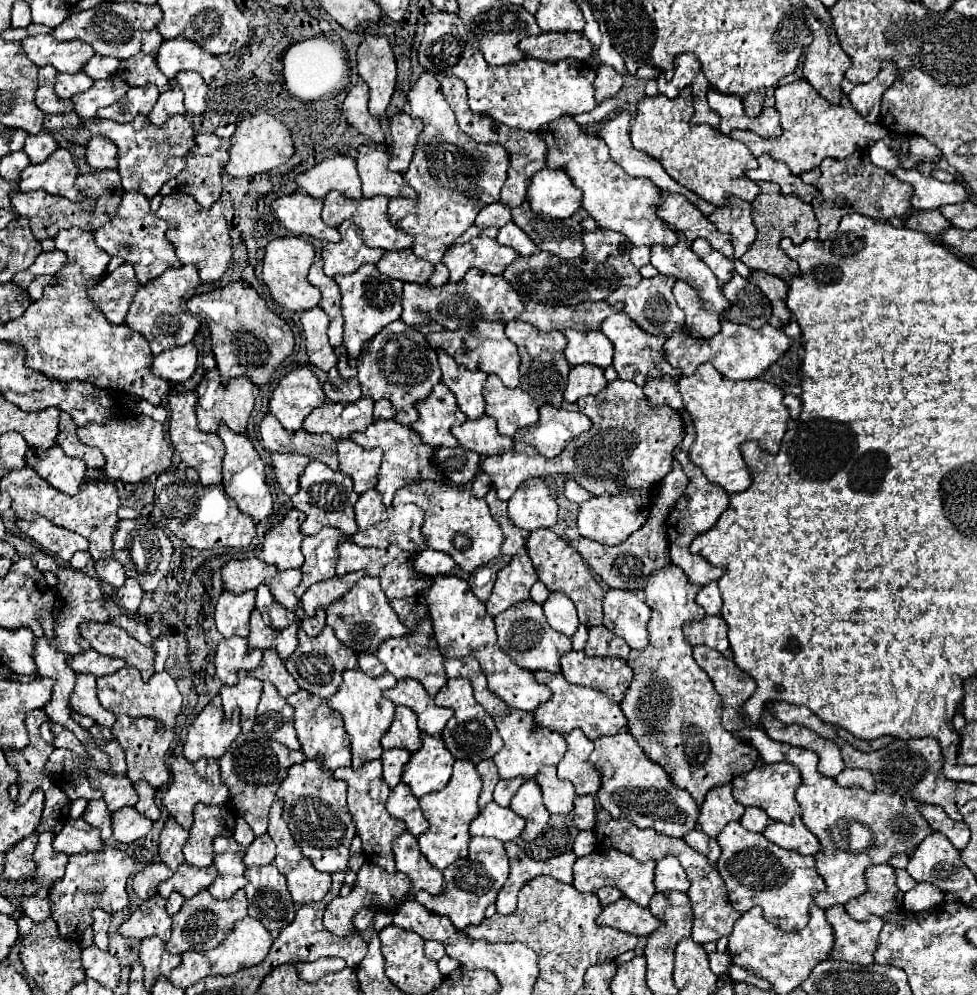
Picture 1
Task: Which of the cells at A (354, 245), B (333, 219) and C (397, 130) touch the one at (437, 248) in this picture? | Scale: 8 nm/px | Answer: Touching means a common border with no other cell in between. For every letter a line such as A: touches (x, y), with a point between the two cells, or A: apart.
A: apart
B: touches (396, 226)
C: touches (416, 139)

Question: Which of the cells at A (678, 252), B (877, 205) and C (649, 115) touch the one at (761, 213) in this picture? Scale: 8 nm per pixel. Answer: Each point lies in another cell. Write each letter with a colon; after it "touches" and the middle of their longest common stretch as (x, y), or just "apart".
A: apart
B: touches (816, 219)
C: touches (757, 192)

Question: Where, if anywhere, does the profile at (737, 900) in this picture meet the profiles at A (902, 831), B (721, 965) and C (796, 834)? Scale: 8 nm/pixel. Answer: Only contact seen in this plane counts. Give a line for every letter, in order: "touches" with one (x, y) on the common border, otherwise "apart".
A: touches (820, 877)
B: apart
C: touches (784, 847)

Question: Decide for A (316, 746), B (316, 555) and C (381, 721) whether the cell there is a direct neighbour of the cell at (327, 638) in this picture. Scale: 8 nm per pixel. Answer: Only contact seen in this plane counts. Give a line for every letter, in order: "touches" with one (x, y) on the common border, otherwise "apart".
A: touches (312, 693)
B: apart
C: touches (341, 680)

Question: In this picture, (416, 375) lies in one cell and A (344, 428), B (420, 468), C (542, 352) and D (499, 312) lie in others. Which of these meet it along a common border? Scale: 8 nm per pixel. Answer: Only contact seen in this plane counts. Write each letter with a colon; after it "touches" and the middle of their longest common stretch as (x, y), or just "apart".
A: touches (368, 397)
B: touches (401, 423)
C: apart
D: touches (406, 323)

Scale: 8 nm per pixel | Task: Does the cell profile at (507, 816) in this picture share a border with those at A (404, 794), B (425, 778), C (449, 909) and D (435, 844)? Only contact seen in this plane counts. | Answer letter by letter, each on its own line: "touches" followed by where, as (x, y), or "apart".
A: apart
B: apart
C: touches (490, 837)
D: touches (470, 823)

